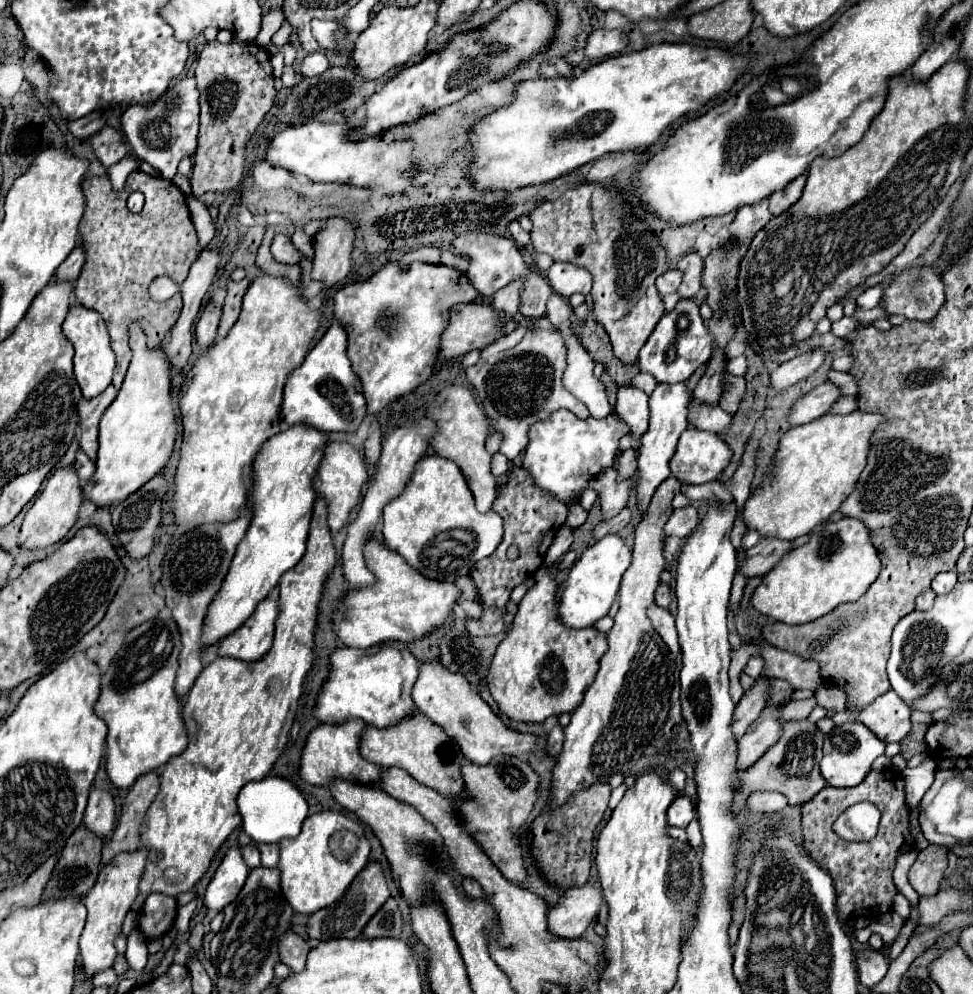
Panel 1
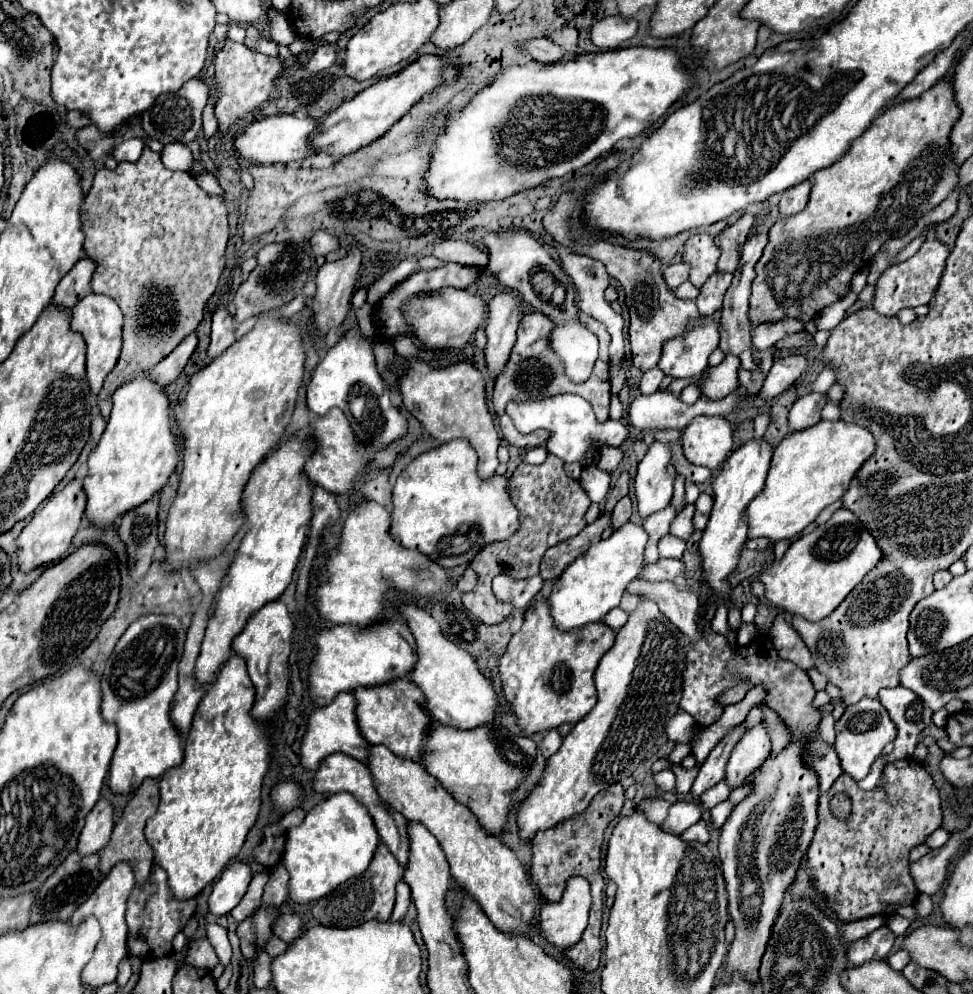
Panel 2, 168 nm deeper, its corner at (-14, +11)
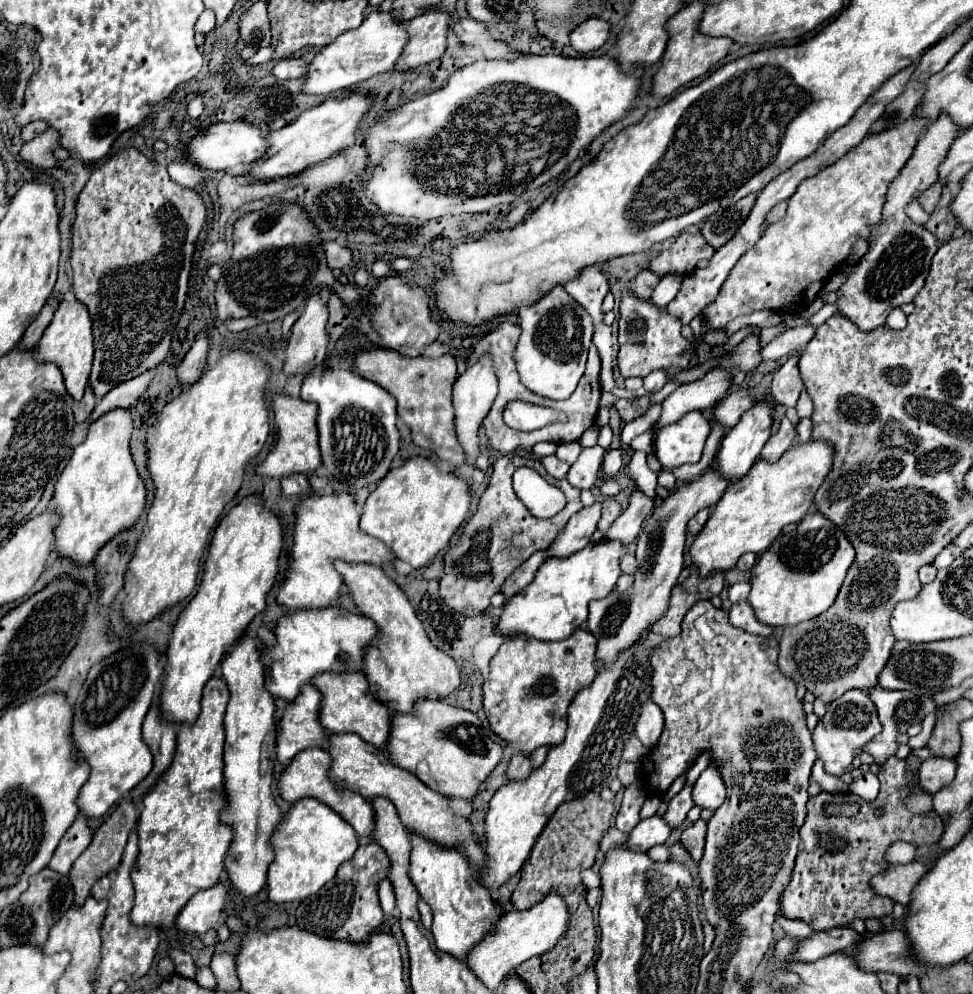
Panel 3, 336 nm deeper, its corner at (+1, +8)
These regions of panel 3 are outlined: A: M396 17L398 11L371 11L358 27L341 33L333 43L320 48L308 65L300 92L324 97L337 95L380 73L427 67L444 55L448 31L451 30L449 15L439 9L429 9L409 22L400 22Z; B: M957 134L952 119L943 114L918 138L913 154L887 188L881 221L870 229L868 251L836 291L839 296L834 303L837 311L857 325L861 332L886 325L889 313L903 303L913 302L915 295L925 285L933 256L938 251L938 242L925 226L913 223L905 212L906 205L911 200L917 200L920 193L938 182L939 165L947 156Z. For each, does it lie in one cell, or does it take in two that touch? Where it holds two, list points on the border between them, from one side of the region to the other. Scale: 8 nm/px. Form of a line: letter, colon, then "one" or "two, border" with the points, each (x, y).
A: two, border (404, 22), (408, 38), (392, 69)
B: one

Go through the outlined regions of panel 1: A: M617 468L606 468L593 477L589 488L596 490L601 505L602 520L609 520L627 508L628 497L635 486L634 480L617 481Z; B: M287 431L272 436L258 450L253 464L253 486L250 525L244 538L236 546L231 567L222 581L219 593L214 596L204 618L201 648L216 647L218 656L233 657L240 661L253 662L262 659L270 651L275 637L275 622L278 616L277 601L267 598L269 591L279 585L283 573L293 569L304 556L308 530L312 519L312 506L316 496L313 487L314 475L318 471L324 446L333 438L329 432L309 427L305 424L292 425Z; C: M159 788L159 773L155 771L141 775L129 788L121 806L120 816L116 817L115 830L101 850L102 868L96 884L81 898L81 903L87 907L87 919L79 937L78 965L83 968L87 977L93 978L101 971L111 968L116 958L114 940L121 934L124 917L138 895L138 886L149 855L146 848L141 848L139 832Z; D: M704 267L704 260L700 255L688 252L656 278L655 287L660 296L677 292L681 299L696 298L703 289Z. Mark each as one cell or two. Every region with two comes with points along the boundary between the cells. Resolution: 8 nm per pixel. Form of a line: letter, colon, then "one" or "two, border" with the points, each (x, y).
A: one
B: two, border (267, 598), (264, 598), (241, 625), (223, 638), (216, 646)
C: two, border (140, 848), (132, 851), (118, 852), (102, 866)
D: two, border (672, 266), (677, 268), (682, 274), (677, 291)

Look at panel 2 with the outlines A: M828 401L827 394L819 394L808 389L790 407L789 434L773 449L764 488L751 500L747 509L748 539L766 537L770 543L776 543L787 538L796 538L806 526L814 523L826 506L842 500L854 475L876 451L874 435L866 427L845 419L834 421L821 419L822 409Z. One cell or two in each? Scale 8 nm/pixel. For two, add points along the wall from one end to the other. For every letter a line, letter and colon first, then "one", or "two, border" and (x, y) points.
A: two, border (821, 419), (801, 429), (790, 431)

